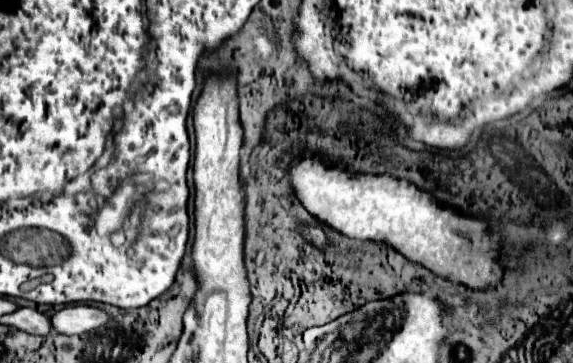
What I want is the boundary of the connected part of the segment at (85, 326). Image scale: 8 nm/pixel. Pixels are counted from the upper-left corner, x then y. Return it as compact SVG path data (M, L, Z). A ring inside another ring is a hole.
M72 304L64 306L60 312L52 316L52 326L56 332L72 336L72 334L86 334L92 330L98 330L106 324L114 322L110 314L106 314L102 308L88 306L88 304Z

